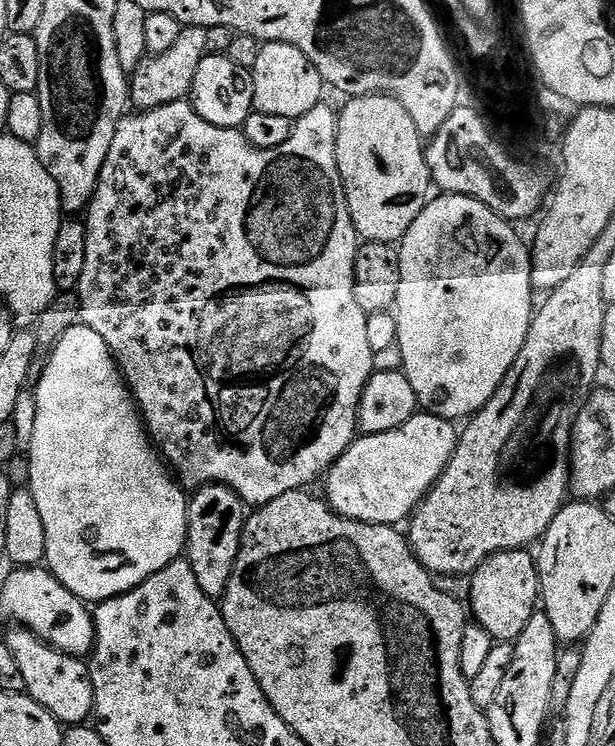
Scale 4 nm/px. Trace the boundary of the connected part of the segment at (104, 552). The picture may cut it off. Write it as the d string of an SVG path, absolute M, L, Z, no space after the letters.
M83 322L76 323L72 329L66 331L66 334L62 334L61 340L56 344L45 373L34 385L34 411L37 414L34 438L26 451L30 466L30 490L34 494L34 502L38 502L38 511L42 513L42 527L46 529L46 554L44 555L46 567L58 582L62 582L62 586L66 586L66 590L70 590L85 602L109 600L134 590L139 584L146 582L146 578L158 574L158 570L170 566L170 562L179 560L185 555L188 542L189 497L185 489L181 488L174 479L167 463L154 447L152 437L148 435L148 430L144 426L140 409L128 385L124 382L120 367L112 357L112 351L101 336L94 334L94 330L87 328Z

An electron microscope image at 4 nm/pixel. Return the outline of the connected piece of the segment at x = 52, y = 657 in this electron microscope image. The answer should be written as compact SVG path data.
M23 626L13 627L13 632L6 636L10 650L18 662L22 679L26 686L24 692L38 706L46 709L55 720L64 726L80 726L94 712L94 690L88 680L88 665L79 656L68 656L56 648L44 643L39 636L29 632Z

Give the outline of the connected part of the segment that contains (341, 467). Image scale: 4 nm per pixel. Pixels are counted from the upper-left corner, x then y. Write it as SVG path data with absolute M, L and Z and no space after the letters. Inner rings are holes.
M421 411L419 414L412 416L410 422L406 422L398 430L390 430L386 434L374 434L373 436L361 435L359 438L353 440L352 445L346 450L346 454L342 454L342 458L334 461L332 467L326 473L326 481L328 480L326 499L328 504L340 516L345 516L358 522L366 522L367 524L391 524L393 526L403 525L411 517L412 513L415 512L417 506L422 503L429 490L436 485L437 478L443 474L444 468L448 464L448 459L454 454L457 439L458 428L453 421L444 420L441 416L431 416L431 414L425 411Z

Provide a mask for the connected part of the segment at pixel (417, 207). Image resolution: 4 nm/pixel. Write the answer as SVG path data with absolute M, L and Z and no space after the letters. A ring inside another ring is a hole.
M369 94L347 103L336 121L336 153L350 218L361 241L399 245L434 192L425 141L393 96Z

